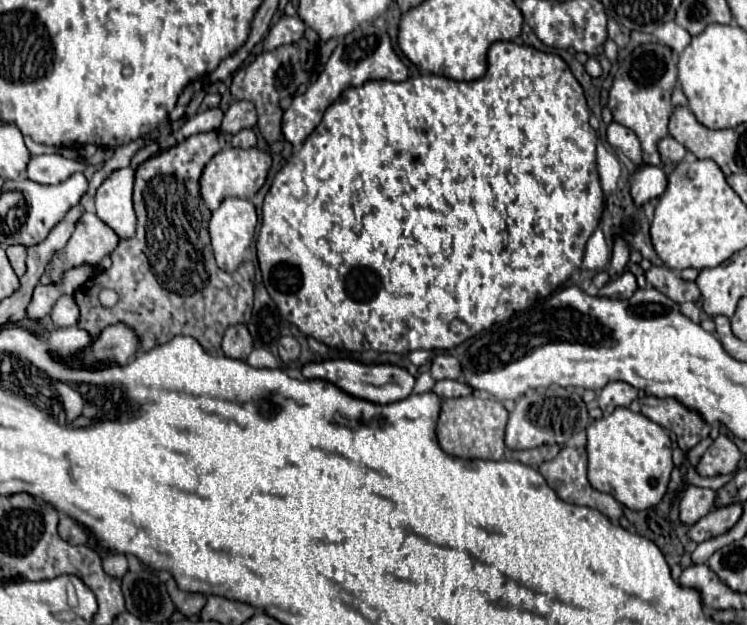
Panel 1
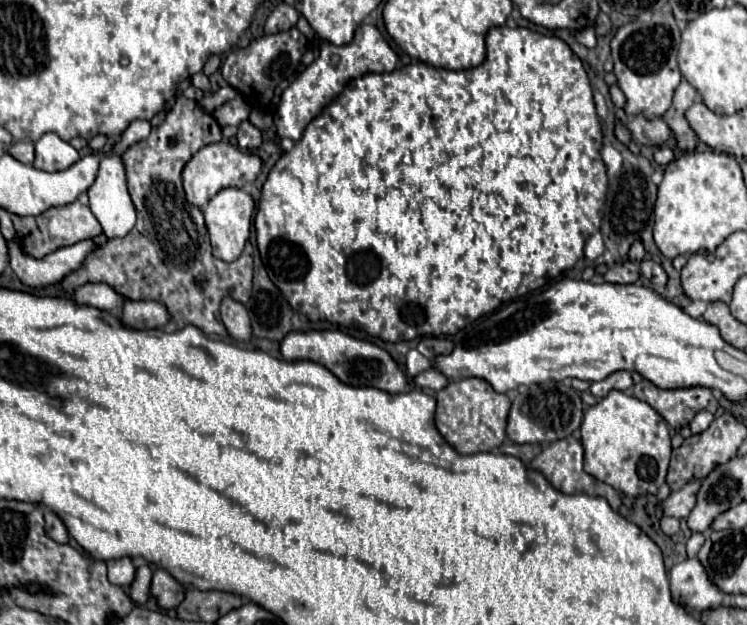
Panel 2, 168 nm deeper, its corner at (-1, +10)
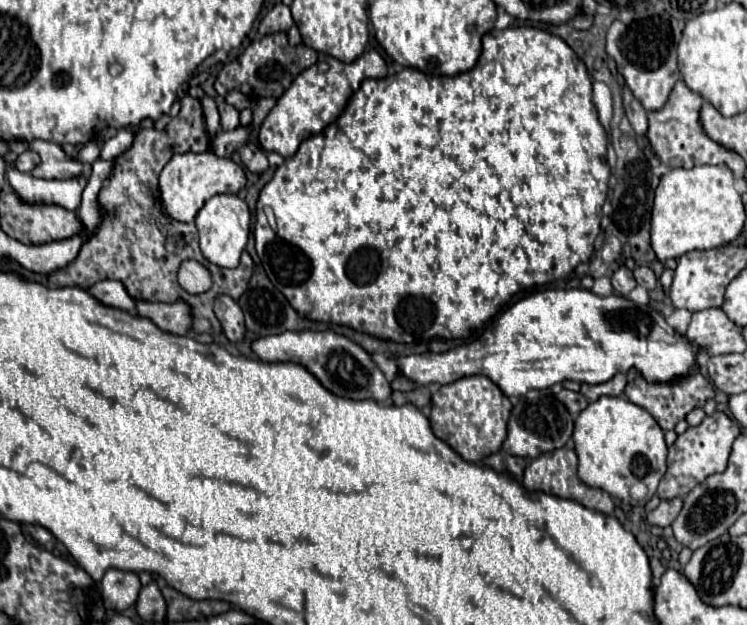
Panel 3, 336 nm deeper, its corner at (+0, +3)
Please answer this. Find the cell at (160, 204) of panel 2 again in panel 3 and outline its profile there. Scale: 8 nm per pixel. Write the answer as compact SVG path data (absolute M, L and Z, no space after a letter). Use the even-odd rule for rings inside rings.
M184 97L180 113L166 125L166 129L140 129L134 133L134 143L122 155L114 159L114 171L100 189L98 203L102 209L102 221L96 227L94 235L84 241L78 257L62 269L56 269L48 275L48 283L52 287L68 287L70 283L78 283L78 287L90 289L96 281L102 279L118 279L124 283L126 291L138 301L164 301L172 303L176 299L184 299L192 307L192 331L196 333L214 333L222 331L212 305L216 295L230 295L238 299L242 291L246 291L250 275L252 275L252 259L244 251L242 261L236 269L218 269L212 265L198 247L198 233L194 223L178 223L164 215L158 203L158 175L162 167L170 161L170 157L180 151L208 151L210 137L204 123L202 103L194 97ZM186 259L194 259L202 263L212 275L212 287L206 293L190 295L186 293L176 279L178 265Z

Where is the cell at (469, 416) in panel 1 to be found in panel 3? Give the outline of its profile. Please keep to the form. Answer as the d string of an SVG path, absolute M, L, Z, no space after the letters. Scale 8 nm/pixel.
M472 375L442 385L431 400L429 420L434 435L446 441L464 461L478 463L502 447L512 403L488 377Z

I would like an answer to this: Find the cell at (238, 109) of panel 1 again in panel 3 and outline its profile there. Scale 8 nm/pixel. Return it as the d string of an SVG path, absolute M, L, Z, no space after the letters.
M216 99L216 101L218 101L218 113L220 113L220 125L222 125L222 129L224 131L236 129L240 125L238 111L232 105L228 105L224 99Z

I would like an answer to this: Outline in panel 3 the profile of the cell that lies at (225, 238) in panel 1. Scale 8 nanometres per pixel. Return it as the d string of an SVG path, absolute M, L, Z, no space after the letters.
M214 195L198 211L194 223L198 229L200 249L204 257L218 267L228 267L228 269L238 267L240 253L244 251L248 233L250 233L250 211L248 211L246 201L236 195Z

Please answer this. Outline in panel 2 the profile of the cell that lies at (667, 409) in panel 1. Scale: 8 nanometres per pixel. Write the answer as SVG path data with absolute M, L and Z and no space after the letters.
M641 380L633 388L635 398L651 404L673 430L681 430L691 424L697 412L717 412L719 402L709 388L681 388L681 390L659 390L649 380Z

